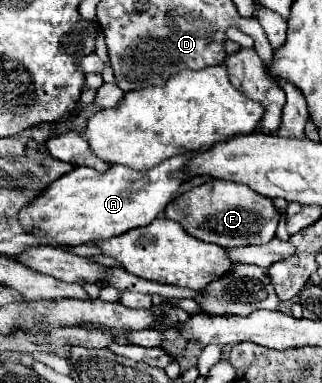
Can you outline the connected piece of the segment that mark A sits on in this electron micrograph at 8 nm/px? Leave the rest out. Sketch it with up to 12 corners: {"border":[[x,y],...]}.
{"border":[[194,153],[146,175],[74,167],[20,209],[26,233],[76,247],[145,227]]}

